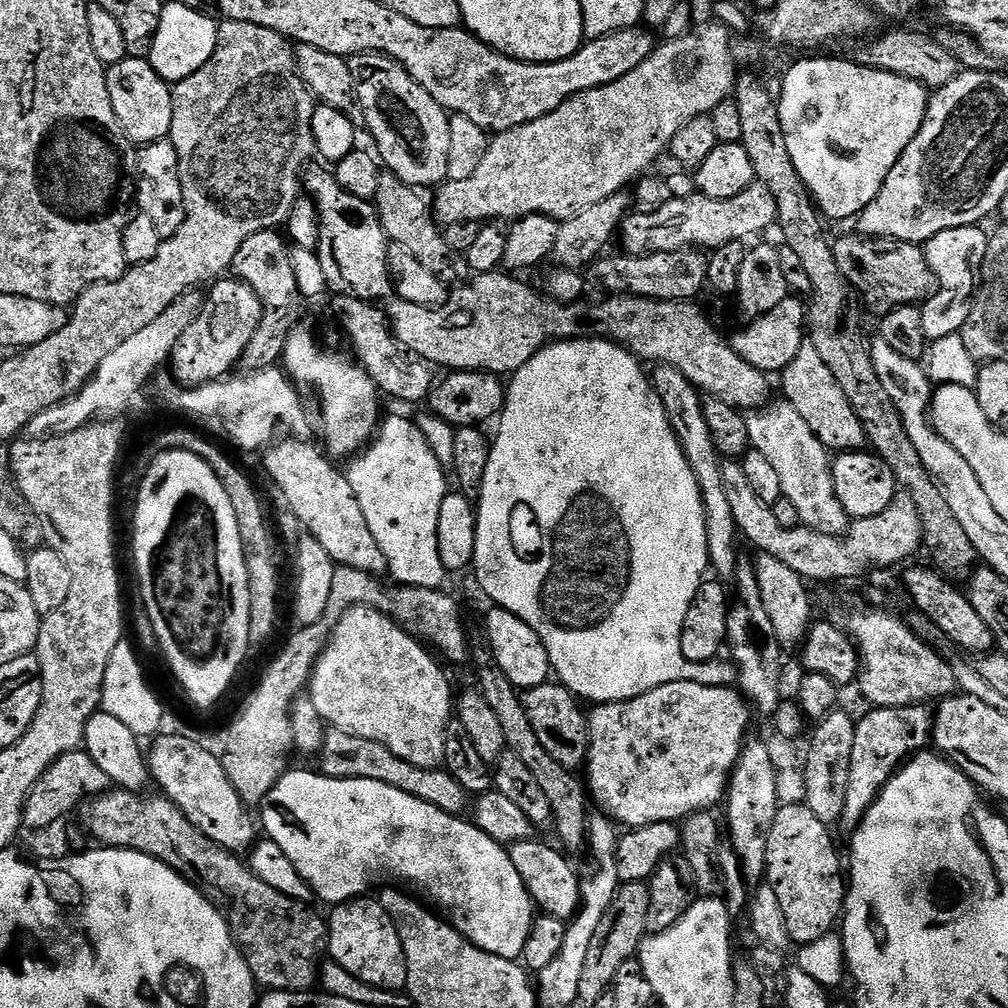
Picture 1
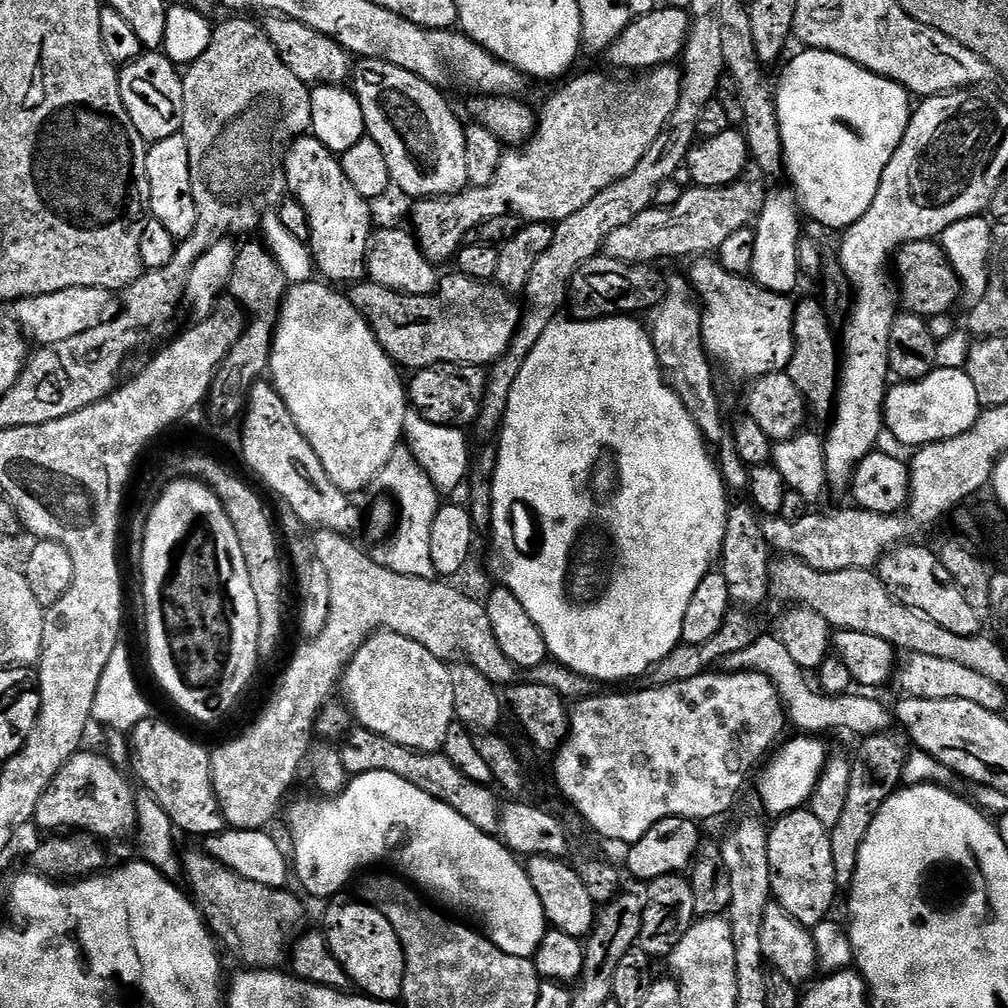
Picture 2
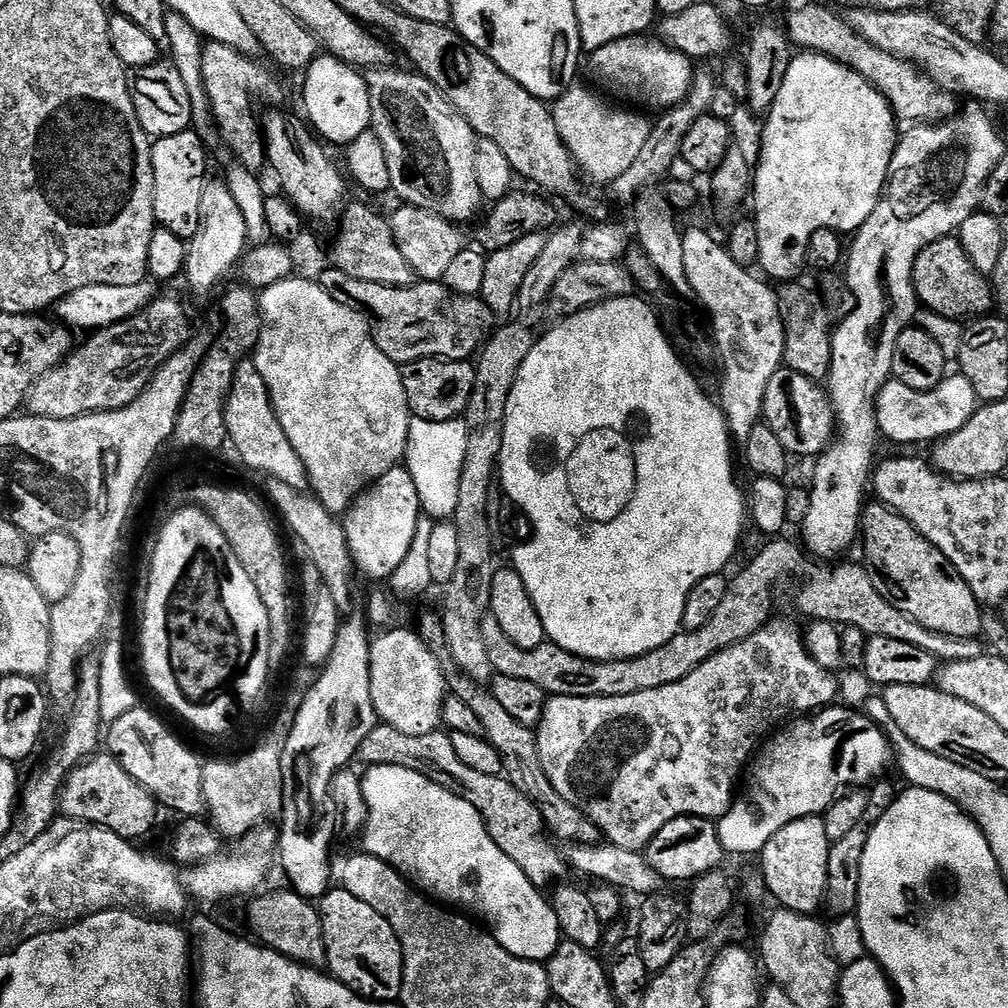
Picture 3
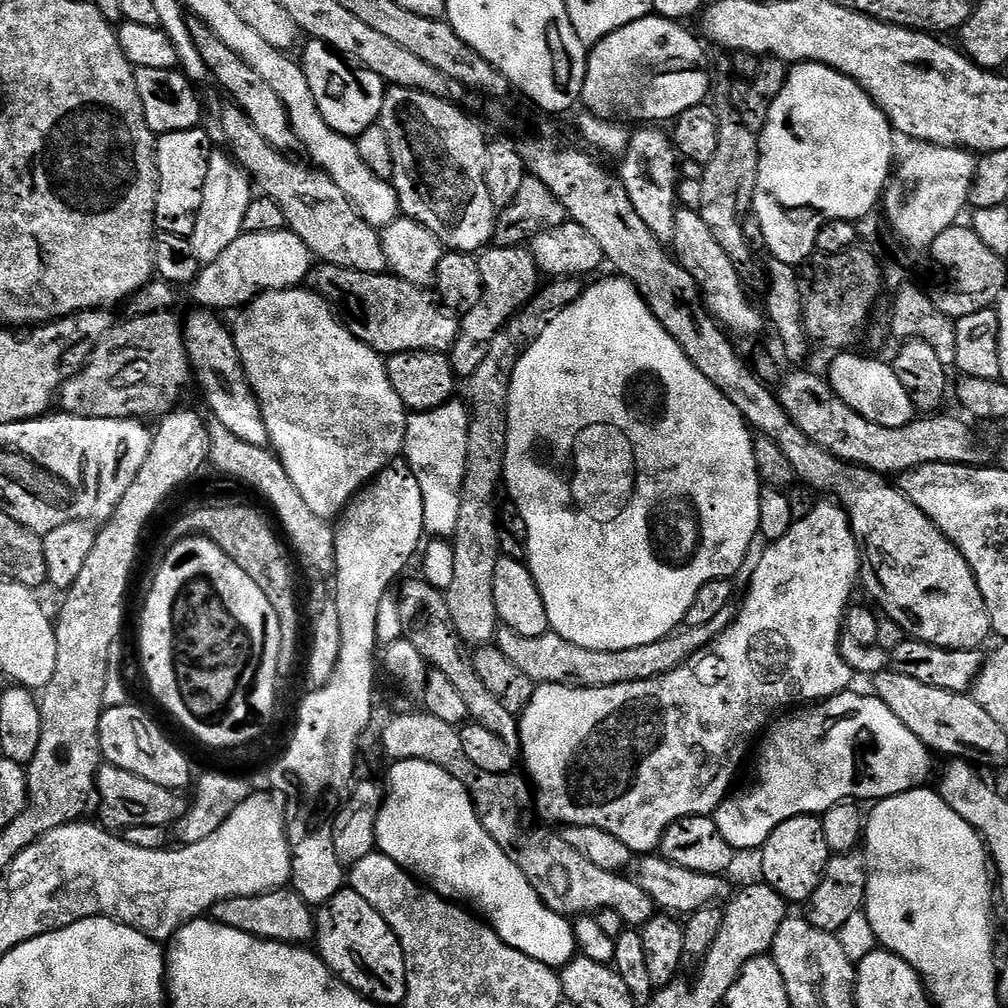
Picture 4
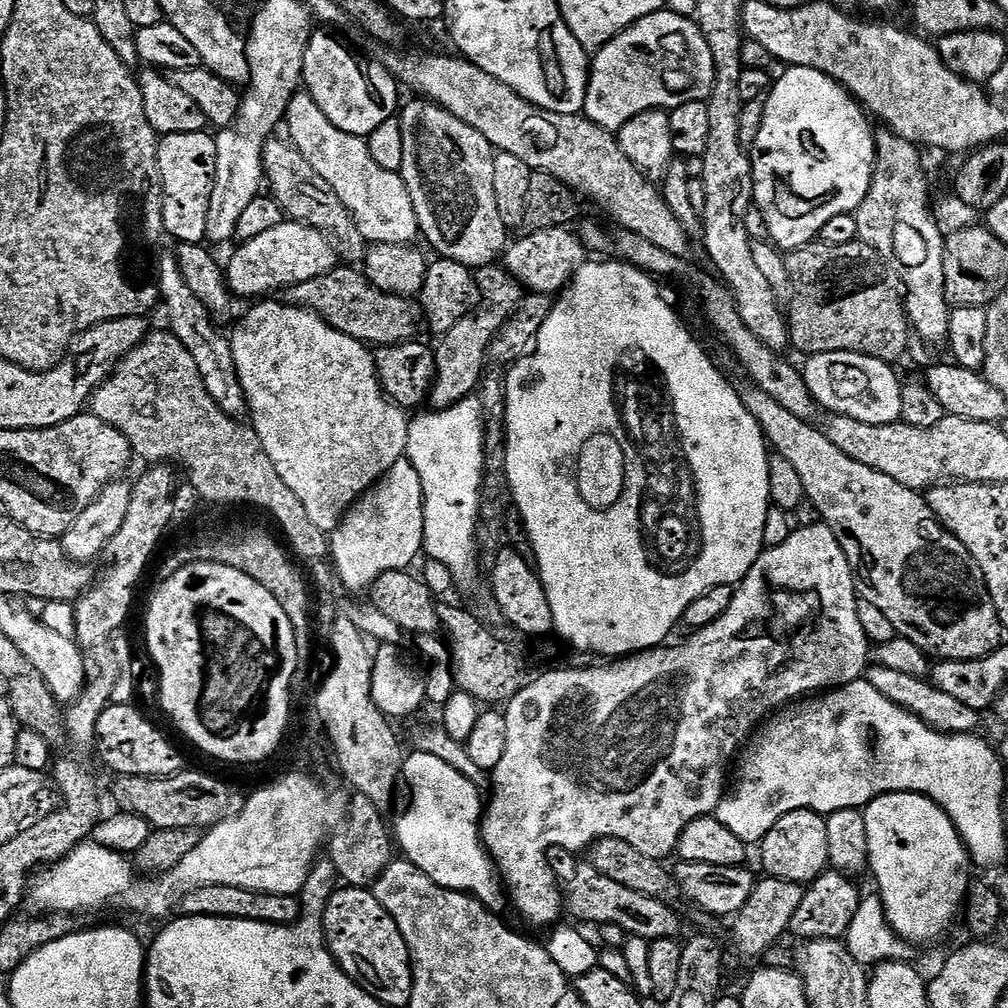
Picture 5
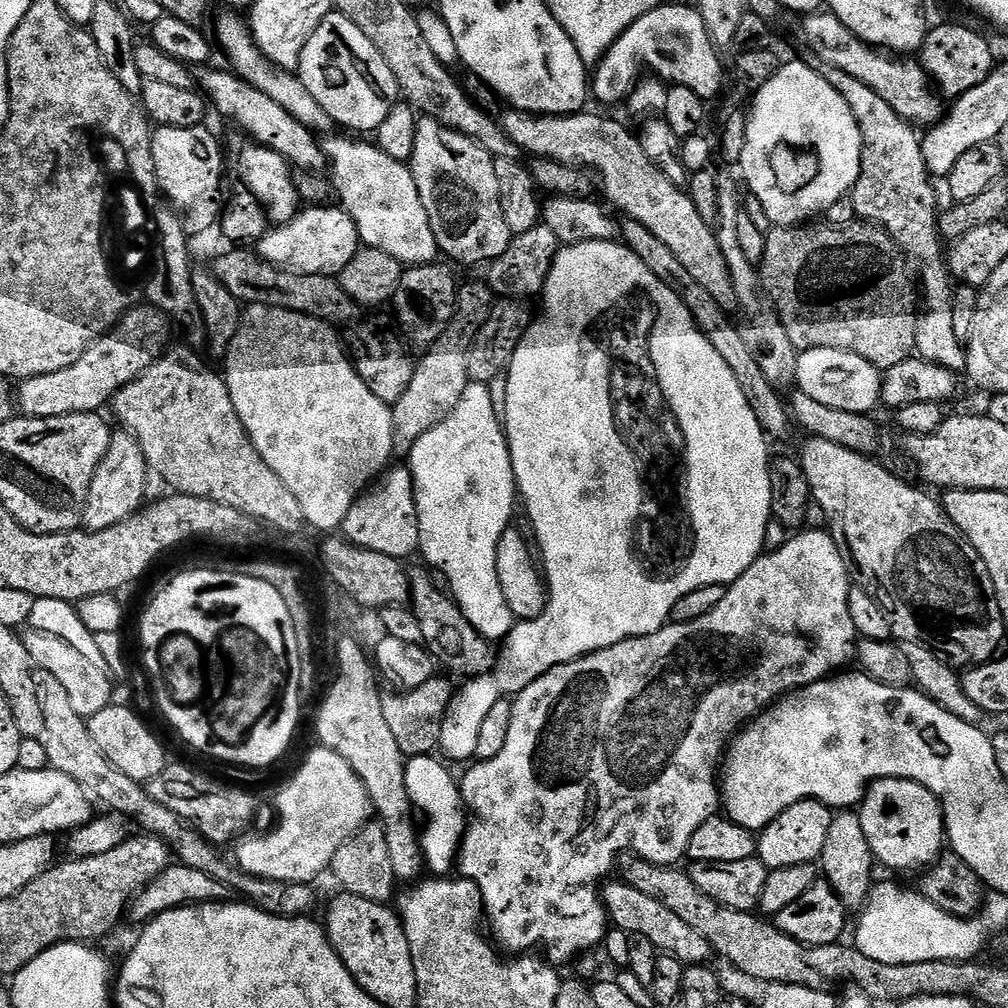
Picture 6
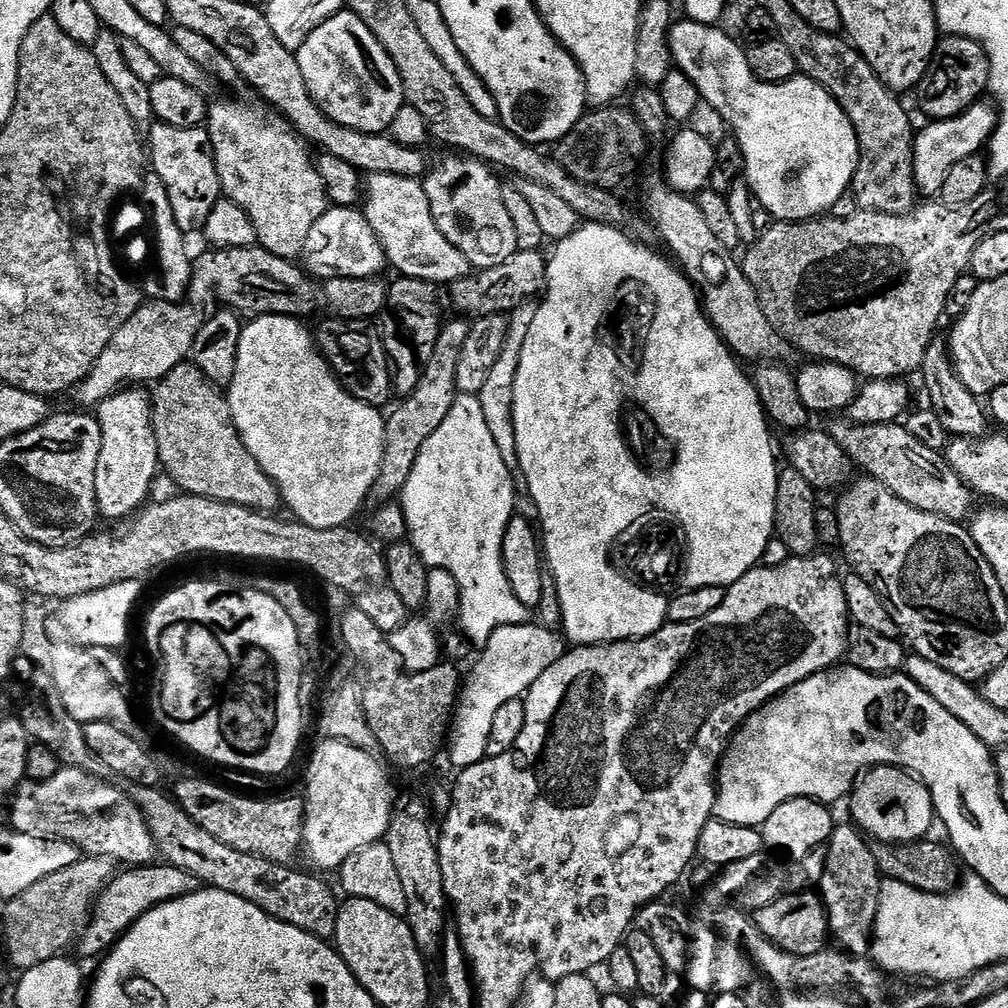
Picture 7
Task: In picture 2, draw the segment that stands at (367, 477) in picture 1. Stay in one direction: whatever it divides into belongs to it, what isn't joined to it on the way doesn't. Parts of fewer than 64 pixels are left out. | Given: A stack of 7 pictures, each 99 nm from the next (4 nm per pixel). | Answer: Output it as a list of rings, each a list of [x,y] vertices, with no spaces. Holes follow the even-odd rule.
[[[404,446],[397,448],[390,462],[386,462],[386,466],[380,471],[378,484],[389,492],[385,493],[394,501],[399,516],[394,535],[390,540],[392,545],[388,548],[387,567],[393,568],[398,574],[433,579],[436,571],[434,562],[430,558],[430,526],[434,526],[434,514],[440,509],[442,503],[438,490],[432,485],[420,463]]]

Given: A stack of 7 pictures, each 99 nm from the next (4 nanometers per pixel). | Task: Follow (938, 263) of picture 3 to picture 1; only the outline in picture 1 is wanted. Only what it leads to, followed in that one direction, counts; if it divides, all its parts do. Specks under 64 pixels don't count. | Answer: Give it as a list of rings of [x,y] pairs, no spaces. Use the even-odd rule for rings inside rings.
[[[855,235],[837,239],[832,249],[840,273],[848,279],[859,303],[866,312],[868,307],[870,315],[881,318],[895,308],[919,305],[933,291],[932,268],[921,245],[885,236]]]

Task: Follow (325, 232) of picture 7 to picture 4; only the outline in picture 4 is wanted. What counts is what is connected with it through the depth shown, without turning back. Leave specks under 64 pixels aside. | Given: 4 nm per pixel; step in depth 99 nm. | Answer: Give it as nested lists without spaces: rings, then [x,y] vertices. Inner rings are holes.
[[[290,230],[262,234],[243,231],[218,258],[201,267],[199,276],[190,285],[191,303],[213,310],[240,310],[251,304],[261,292],[303,285],[313,267],[312,251],[306,246],[306,242],[302,242],[302,238],[298,238],[298,234]]]

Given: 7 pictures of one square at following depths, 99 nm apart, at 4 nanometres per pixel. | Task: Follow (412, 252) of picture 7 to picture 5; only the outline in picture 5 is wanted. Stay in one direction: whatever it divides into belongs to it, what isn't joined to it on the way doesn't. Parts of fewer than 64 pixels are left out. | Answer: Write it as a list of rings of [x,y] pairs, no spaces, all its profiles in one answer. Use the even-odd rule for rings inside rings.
[[[307,90],[296,92],[289,102],[287,126],[287,139],[300,151],[302,158],[314,166],[314,171],[326,178],[326,186],[330,186],[342,206],[346,206],[348,215],[369,245],[411,245],[415,241],[412,239],[420,236],[420,223],[410,202],[407,179],[400,172],[382,170],[382,166],[370,158],[365,137],[351,136],[338,130],[334,122],[322,114],[318,102],[314,102]]]

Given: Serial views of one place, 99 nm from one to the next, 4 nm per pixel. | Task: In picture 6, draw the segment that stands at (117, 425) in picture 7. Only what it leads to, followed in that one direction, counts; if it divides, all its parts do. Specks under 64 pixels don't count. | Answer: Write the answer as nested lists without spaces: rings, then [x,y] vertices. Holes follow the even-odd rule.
[[[117,431],[90,482],[90,494],[84,507],[83,527],[87,531],[98,532],[136,515],[145,503],[144,487],[148,484],[148,476],[150,477],[150,469],[142,454],[142,446],[138,446],[138,442],[127,432]]]

